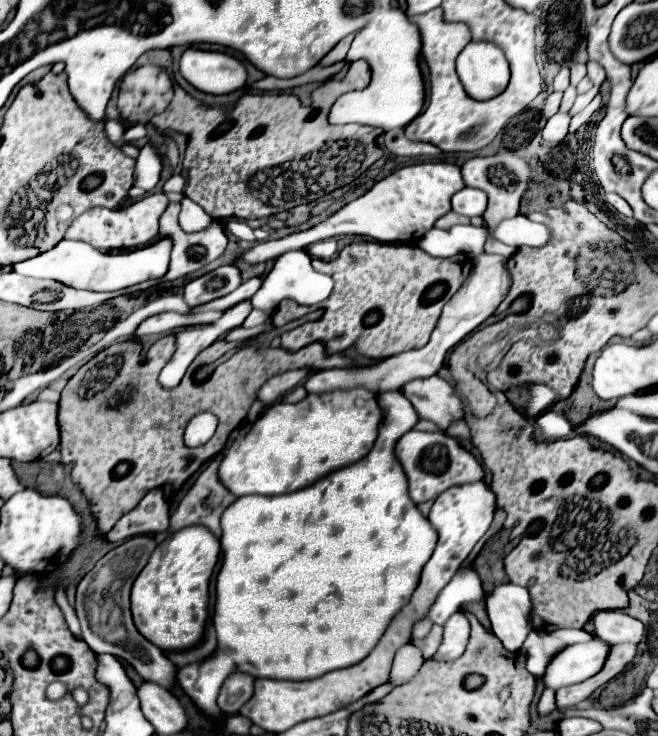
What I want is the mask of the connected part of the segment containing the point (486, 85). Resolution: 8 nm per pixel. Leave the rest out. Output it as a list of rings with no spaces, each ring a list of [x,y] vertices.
[[[468,42],[456,60],[458,78],[474,100],[488,100],[504,92],[510,70],[502,48],[492,42]]]

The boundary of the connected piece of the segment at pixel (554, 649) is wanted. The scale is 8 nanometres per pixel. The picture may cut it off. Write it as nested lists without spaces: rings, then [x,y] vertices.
[[[532,630],[526,636],[520,652],[526,656],[526,668],[528,668],[528,672],[534,674],[536,678],[542,678],[548,662],[560,650],[564,650],[570,644],[588,642],[588,640],[594,640],[594,636],[588,634],[586,630],[556,630],[554,634]]]

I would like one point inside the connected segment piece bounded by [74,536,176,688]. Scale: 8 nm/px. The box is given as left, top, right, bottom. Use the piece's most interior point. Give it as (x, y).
(103, 597)

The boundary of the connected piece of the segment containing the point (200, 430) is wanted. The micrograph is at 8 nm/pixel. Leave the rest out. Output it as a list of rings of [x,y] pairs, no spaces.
[[[202,412],[194,416],[184,432],[184,442],[190,448],[195,448],[205,444],[214,436],[218,426],[218,420],[210,412]]]

